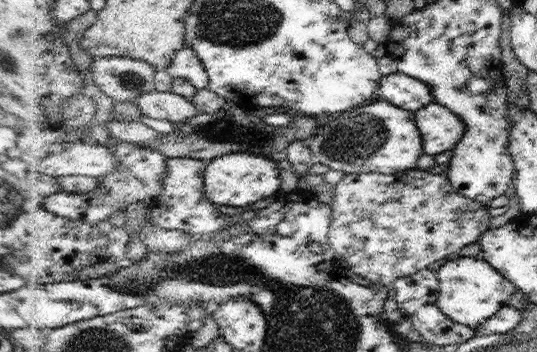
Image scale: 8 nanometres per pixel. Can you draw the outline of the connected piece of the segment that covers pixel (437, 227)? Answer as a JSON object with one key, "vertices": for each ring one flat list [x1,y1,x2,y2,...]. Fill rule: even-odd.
{"vertices":[[420,167,390,175,382,172,345,174,336,185,336,201,332,205,335,211,330,239,348,271,390,288,394,288,398,279,417,275,432,263,461,252,490,230,491,216,482,202,457,192,448,172,436,174]]}

